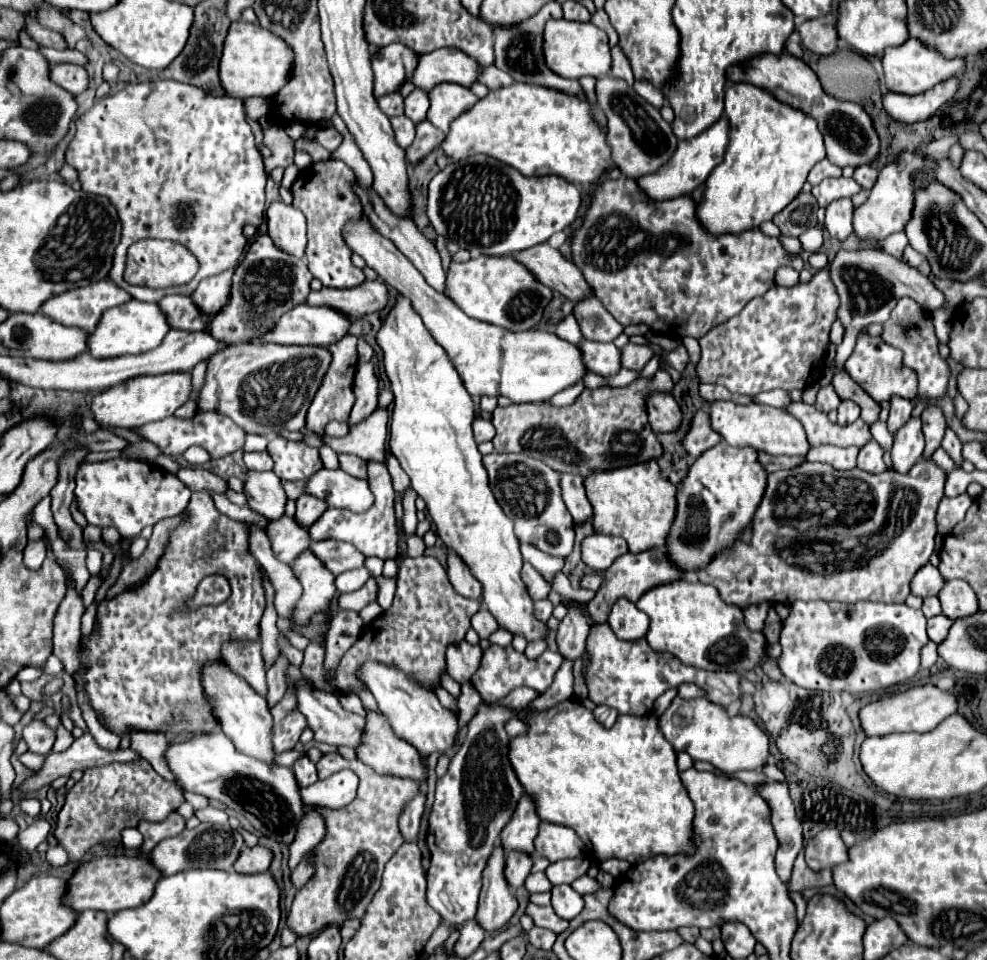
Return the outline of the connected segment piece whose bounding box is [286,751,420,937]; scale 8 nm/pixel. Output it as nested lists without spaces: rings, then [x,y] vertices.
[[[338,751],[326,753],[316,767],[320,779],[326,779],[340,769],[352,769],[360,777],[360,785],[358,795],[350,805],[334,811],[318,809],[326,821],[328,833],[324,841],[314,847],[316,875],[296,893],[286,919],[286,925],[298,937],[316,933],[326,925],[342,923],[352,917],[360,919],[366,913],[368,903],[380,889],[384,865],[404,843],[402,835],[398,833],[398,813],[402,811],[402,805],[406,805],[406,801],[410,801],[410,797],[414,797],[414,793],[420,789],[420,785],[416,787],[414,781],[394,775],[378,775],[358,759],[346,761]]]

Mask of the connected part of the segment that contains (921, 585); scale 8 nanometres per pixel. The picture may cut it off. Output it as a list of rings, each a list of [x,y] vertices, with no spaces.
[[[926,563],[914,575],[914,579],[910,583],[910,591],[912,591],[912,595],[918,595],[918,597],[930,597],[930,595],[936,595],[938,589],[942,589],[942,585],[944,585],[944,581],[942,581],[942,575],[938,573],[938,569],[934,565]]]

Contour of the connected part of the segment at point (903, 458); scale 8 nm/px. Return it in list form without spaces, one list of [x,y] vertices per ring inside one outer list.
[[[910,419],[896,435],[892,445],[892,469],[898,473],[908,473],[924,451],[924,437],[920,429],[920,419]]]

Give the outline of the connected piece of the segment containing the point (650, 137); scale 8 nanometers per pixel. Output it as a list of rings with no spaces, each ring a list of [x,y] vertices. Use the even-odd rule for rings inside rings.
[[[606,75],[596,81],[596,103],[608,117],[608,145],[612,149],[612,163],[622,171],[624,177],[642,177],[646,173],[654,173],[660,165],[664,165],[676,145],[670,123],[666,123],[656,107],[644,101],[624,79]]]

